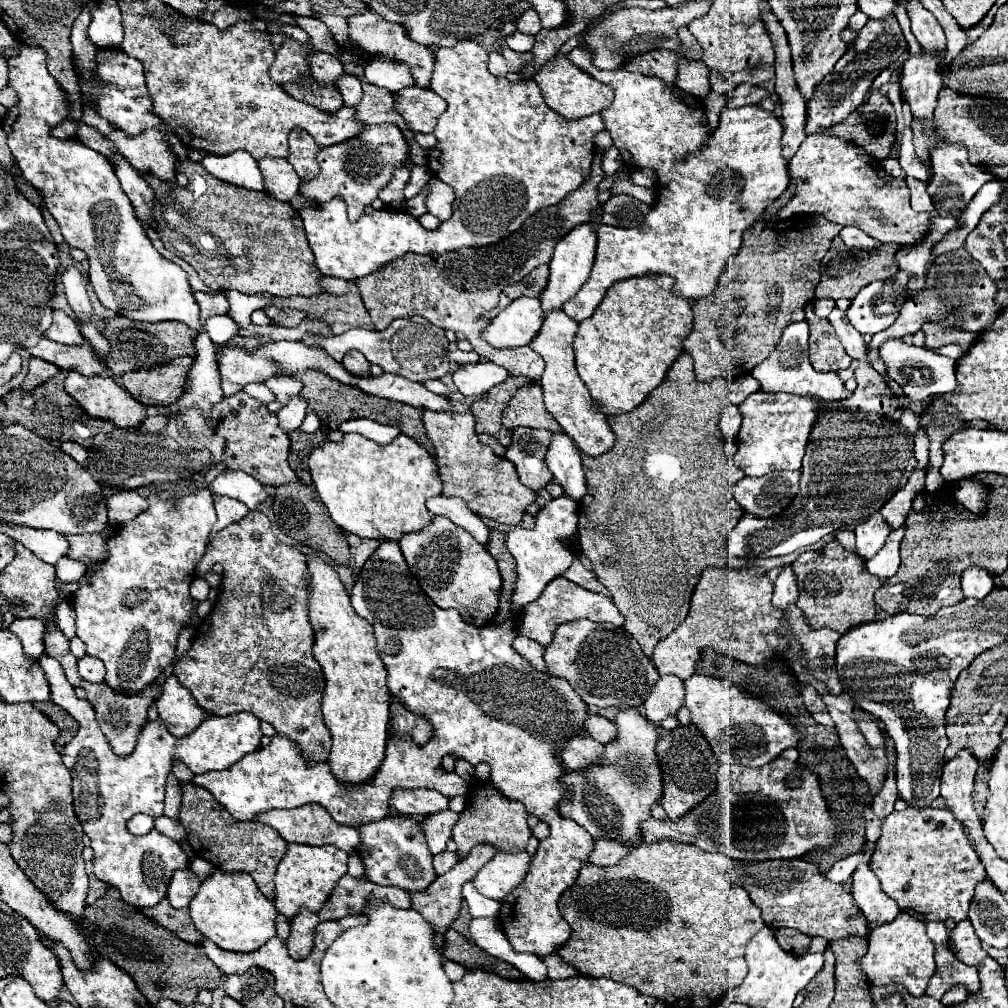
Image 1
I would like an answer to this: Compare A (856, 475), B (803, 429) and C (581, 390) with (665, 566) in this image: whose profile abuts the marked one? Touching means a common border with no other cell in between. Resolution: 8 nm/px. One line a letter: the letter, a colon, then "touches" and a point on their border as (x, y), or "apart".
A: touches (727, 540)
B: touches (738, 467)
C: touches (610, 448)

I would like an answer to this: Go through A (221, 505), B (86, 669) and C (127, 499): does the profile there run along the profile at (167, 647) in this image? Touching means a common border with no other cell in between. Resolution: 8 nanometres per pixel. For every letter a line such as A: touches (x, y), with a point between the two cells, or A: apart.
A: touches (216, 516)
B: touches (99, 660)
C: touches (135, 516)

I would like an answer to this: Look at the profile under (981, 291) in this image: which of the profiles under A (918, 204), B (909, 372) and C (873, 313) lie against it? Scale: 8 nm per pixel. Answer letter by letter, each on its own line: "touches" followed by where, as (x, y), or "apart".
A: apart
B: touches (889, 338)
C: touches (893, 321)

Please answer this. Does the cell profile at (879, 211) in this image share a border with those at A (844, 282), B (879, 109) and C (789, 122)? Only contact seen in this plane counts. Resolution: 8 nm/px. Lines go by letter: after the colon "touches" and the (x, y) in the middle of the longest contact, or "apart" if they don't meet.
A: touches (891, 242)
B: touches (855, 144)
C: touches (798, 148)

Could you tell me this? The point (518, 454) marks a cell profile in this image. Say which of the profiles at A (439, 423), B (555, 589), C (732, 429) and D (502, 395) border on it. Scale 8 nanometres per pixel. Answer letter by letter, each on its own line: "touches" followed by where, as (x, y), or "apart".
A: touches (518, 476)
B: apart
C: apart
D: touches (511, 438)

